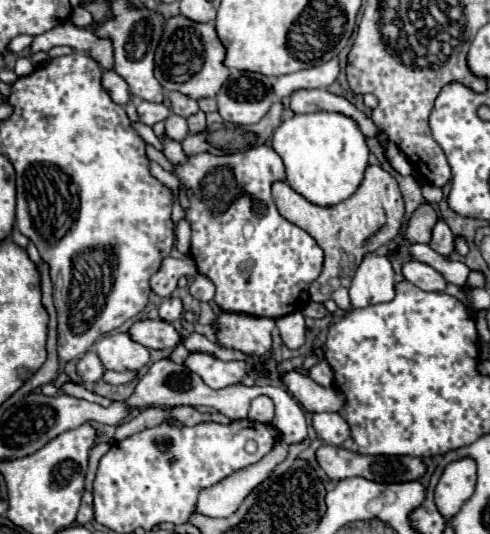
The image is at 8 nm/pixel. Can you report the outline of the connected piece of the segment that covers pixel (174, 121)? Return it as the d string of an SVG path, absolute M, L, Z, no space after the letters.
M171 115L167 121L165 121L165 131L167 131L167 137L173 139L173 141L183 141L187 135L189 135L189 129L187 129L187 121L179 115Z

